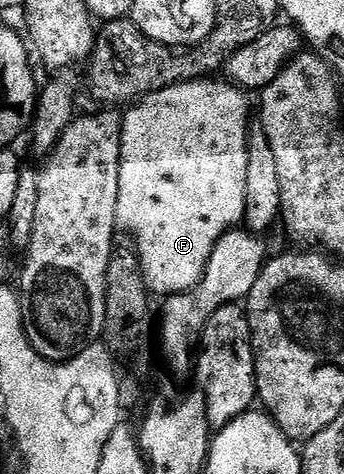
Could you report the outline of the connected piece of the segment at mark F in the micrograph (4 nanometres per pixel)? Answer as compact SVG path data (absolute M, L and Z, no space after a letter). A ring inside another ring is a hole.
M200 79L184 81L181 85L171 85L148 97L142 98L130 106L128 113L122 114L123 135L121 137L121 175L119 176L119 198L117 199L117 225L120 230L131 233L133 248L139 254L143 275L147 278L150 292L174 295L190 293L203 277L213 247L223 237L242 222L245 215L245 173L247 171L247 101L244 90L220 79Z

